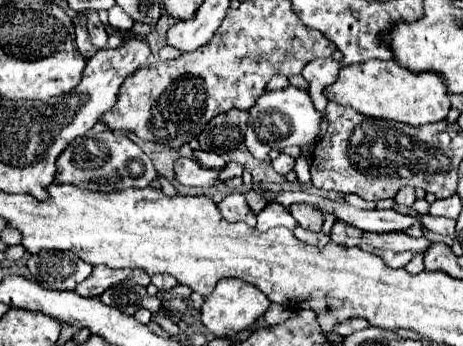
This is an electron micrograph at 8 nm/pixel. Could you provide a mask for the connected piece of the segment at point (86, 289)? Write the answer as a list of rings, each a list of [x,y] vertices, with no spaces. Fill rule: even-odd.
[[[96,266],[92,270],[92,274],[88,276],[88,280],[84,280],[82,286],[76,288],[76,292],[80,296],[96,296],[96,294],[102,294],[104,290],[108,290],[112,284],[122,282],[122,280],[130,280],[130,278],[136,278],[136,282],[140,282],[140,286],[150,284],[150,276],[140,268],[138,270],[130,270],[130,268],[112,270],[108,266]]]

